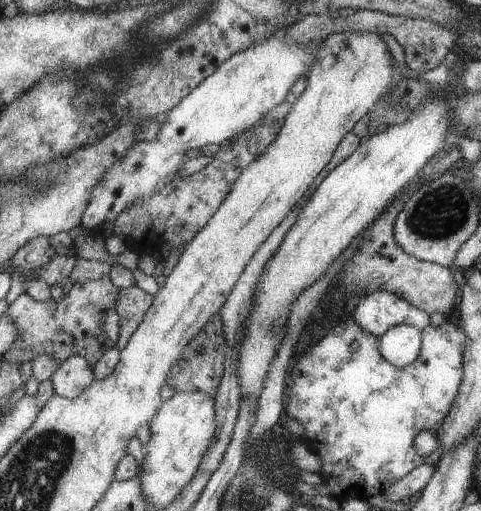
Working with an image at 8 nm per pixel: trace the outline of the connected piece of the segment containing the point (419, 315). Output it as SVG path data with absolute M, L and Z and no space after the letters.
M375 291L361 298L354 319L363 330L380 337L398 325L413 325L423 330L429 323L429 313L412 305L403 297L387 291Z

